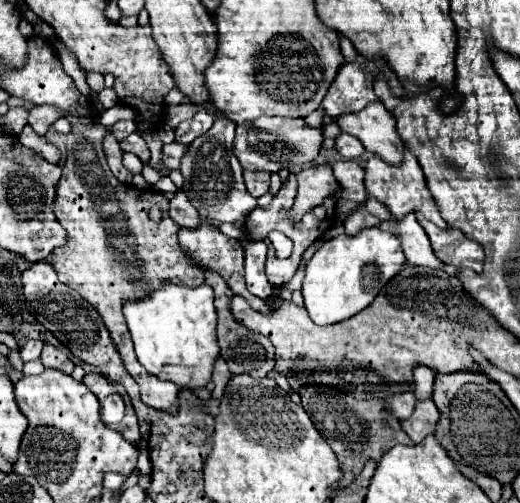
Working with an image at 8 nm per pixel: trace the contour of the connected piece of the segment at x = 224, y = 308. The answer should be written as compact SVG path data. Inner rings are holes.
M206 272L206 284L214 288L216 294L216 312L218 312L218 342L220 342L220 356L226 360L232 374L250 374L252 378L264 378L274 368L274 346L268 342L268 338L250 332L246 326L234 320L230 312L230 300L234 292L228 288L228 284L218 276L216 272Z

